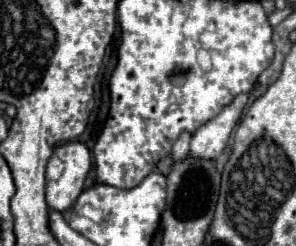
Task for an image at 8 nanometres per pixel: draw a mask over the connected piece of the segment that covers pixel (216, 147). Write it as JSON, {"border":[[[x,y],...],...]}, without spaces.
{"border":[[[236,95],[236,99],[232,99],[232,103],[224,107],[220,115],[216,115],[216,119],[210,119],[208,123],[196,129],[196,133],[192,135],[192,143],[190,143],[190,151],[194,157],[216,159],[224,151],[228,137],[232,129],[236,127],[244,111],[244,105],[248,103],[248,97],[250,95]]]}

